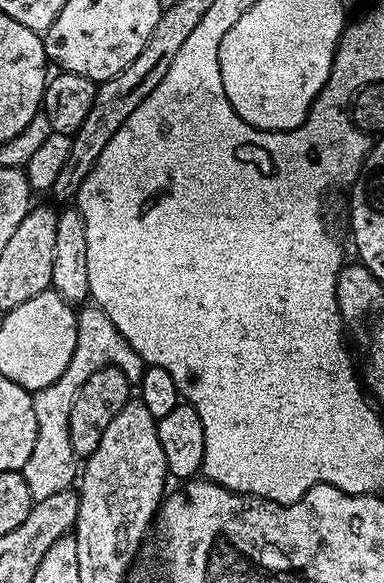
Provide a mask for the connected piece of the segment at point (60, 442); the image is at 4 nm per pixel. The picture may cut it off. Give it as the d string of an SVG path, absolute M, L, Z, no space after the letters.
M95 303L85 304L80 309L76 322L78 343L66 371L62 371L62 375L58 375L50 387L42 387L32 393L38 431L34 451L30 451L30 459L26 459L22 472L26 487L30 487L33 502L50 499L50 495L58 495L58 491L73 488L77 480L78 458L70 445L70 407L74 407L74 399L78 391L82 391L86 379L90 379L94 371L102 371L102 367L113 365L130 374L131 380L138 383L146 368L144 360L134 351L134 347L130 347L122 331L110 323L110 315L106 315L106 311L102 311Z

